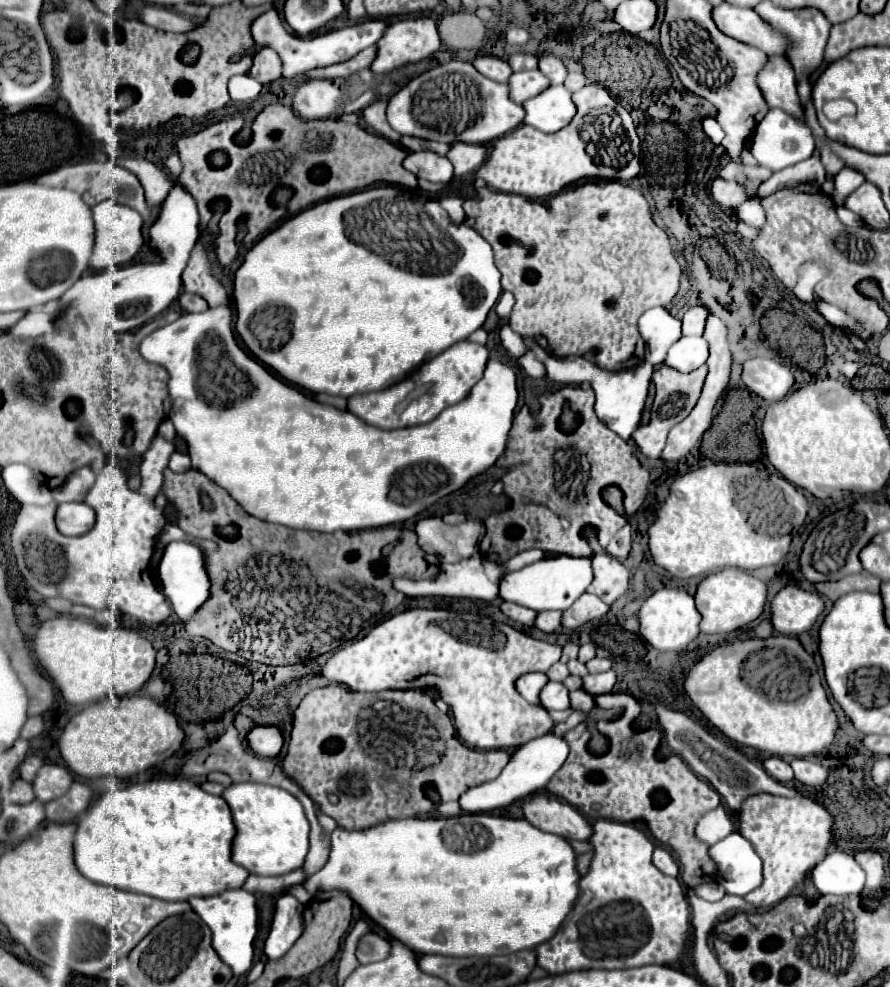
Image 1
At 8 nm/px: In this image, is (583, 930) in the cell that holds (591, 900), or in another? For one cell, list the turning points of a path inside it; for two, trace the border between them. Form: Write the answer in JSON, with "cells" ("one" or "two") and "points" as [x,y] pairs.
{"cells":"one","points":[[588,917]]}

